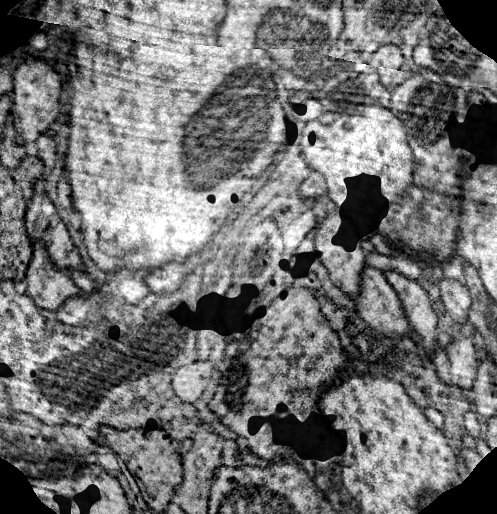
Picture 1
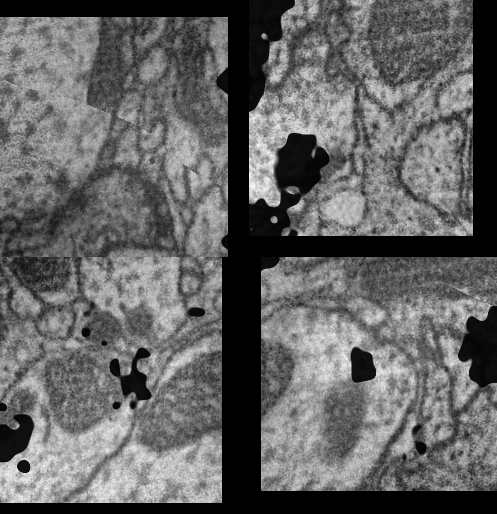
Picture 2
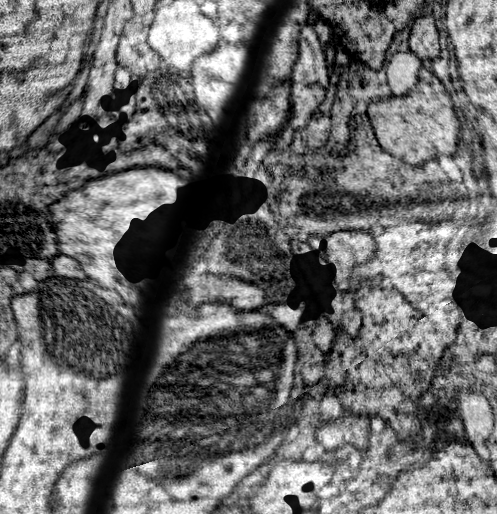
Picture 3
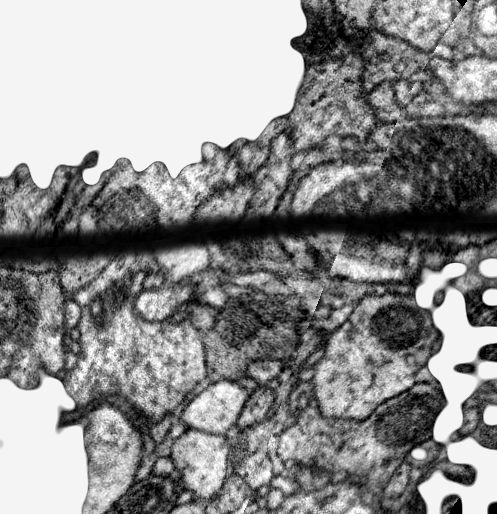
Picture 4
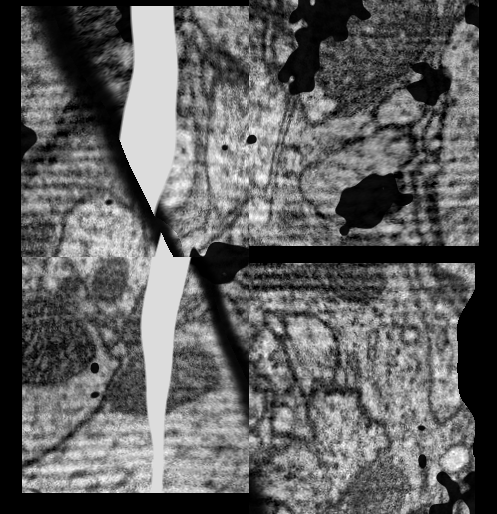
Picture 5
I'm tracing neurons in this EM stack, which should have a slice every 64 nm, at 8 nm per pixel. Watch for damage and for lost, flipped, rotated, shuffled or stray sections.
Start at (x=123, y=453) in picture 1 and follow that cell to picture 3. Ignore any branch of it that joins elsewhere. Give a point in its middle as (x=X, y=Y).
(x=412, y=131)

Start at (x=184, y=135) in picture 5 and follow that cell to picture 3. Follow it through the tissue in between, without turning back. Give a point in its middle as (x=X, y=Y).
(x=222, y=77)

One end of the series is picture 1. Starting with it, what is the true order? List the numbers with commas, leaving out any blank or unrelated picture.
1, 2, 5, 4, 3

